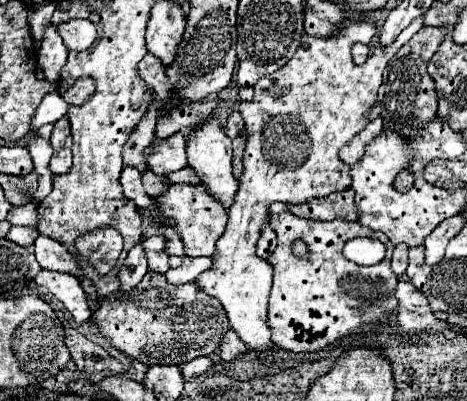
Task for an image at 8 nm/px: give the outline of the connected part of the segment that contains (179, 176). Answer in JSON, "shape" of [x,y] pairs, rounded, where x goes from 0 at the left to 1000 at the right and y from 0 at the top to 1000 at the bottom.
{"shape":[[[409,416],[375,426],[375,431],[358,436],[358,446],[366,446],[366,456],[426,456],[426,441],[409,426]]]}

